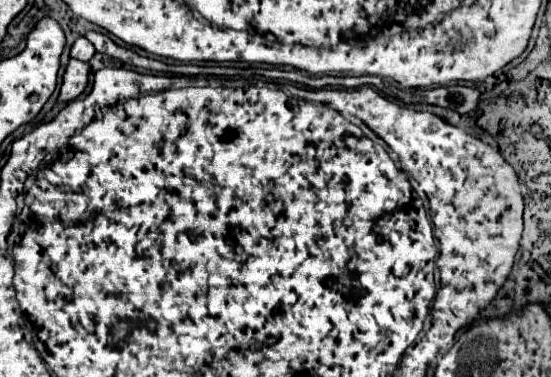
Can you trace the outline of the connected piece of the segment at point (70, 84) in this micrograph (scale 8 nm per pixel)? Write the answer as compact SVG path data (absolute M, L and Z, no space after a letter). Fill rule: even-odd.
M71 59L67 69L65 69L65 75L63 75L59 101L69 103L75 97L79 97L85 91L85 87L87 87L87 77L89 77L89 65L81 63L77 59Z

